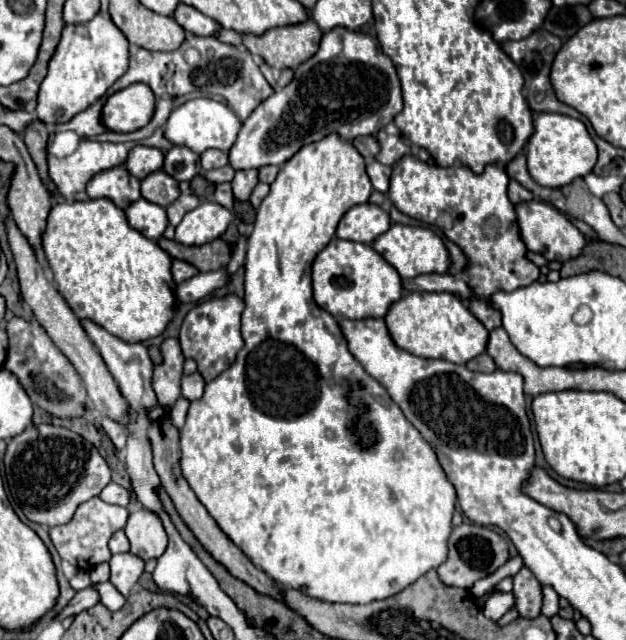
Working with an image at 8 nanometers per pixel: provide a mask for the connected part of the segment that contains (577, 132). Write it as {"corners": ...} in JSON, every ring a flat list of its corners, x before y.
{"corners":[[541,112,533,122,533,134,527,142,527,170,531,178,549,188,561,188,575,178,587,176,597,160,597,148,585,124,577,118,553,112]]}

